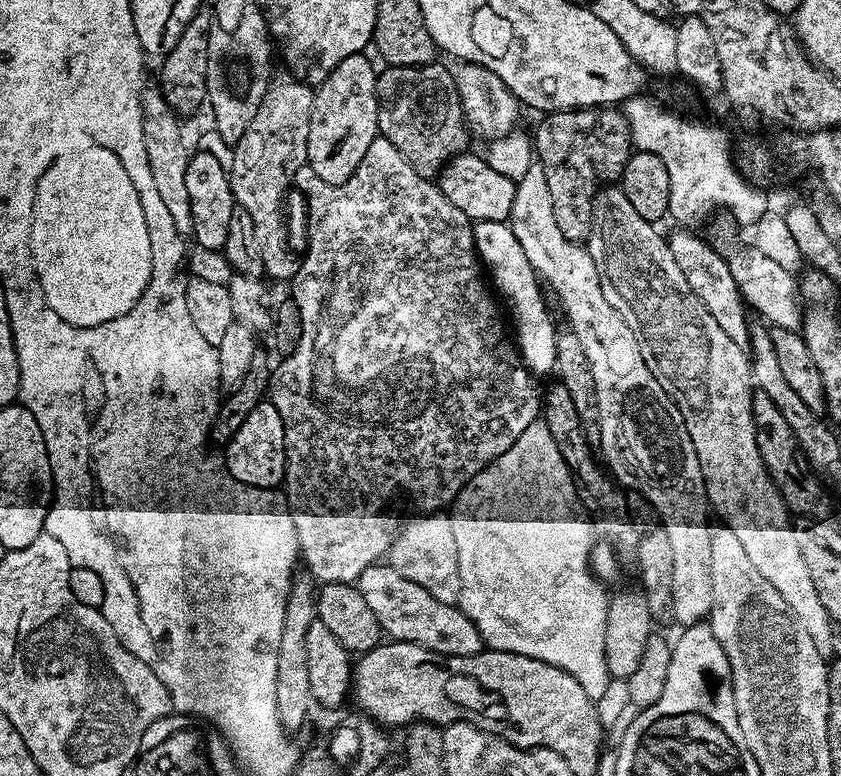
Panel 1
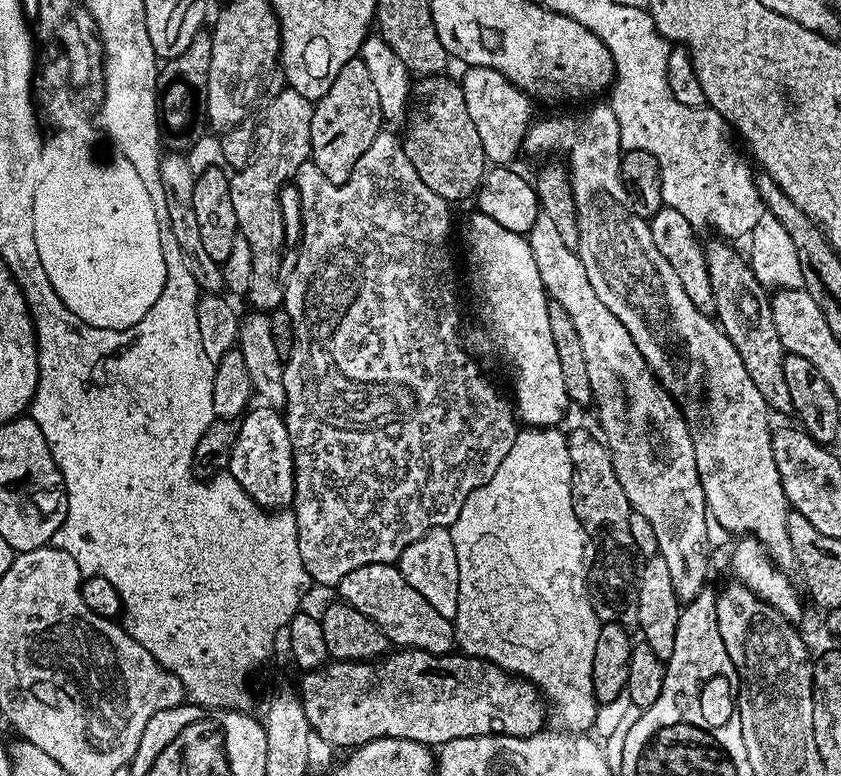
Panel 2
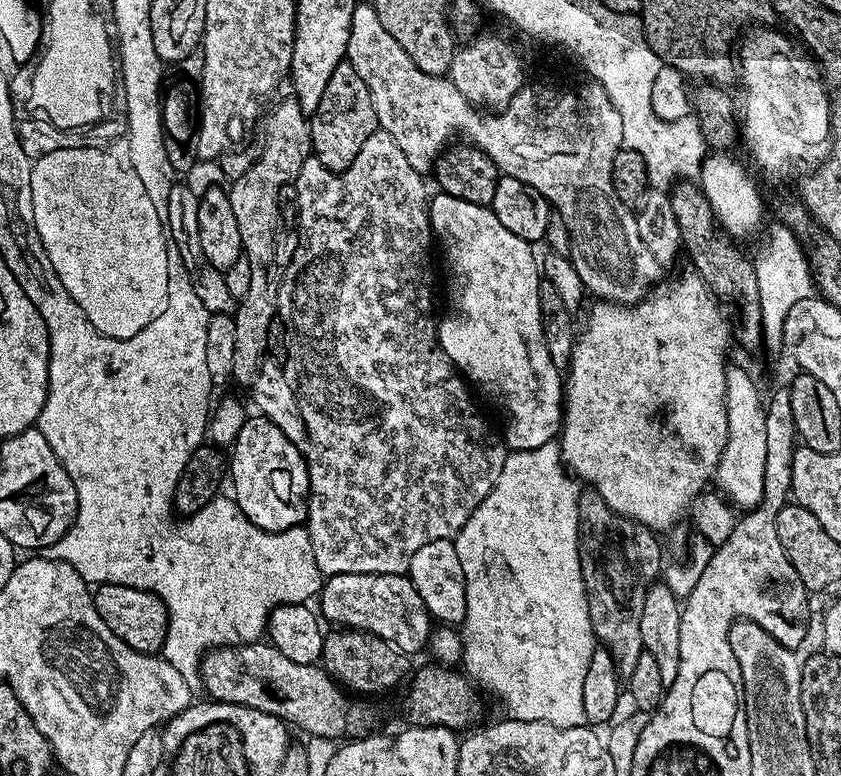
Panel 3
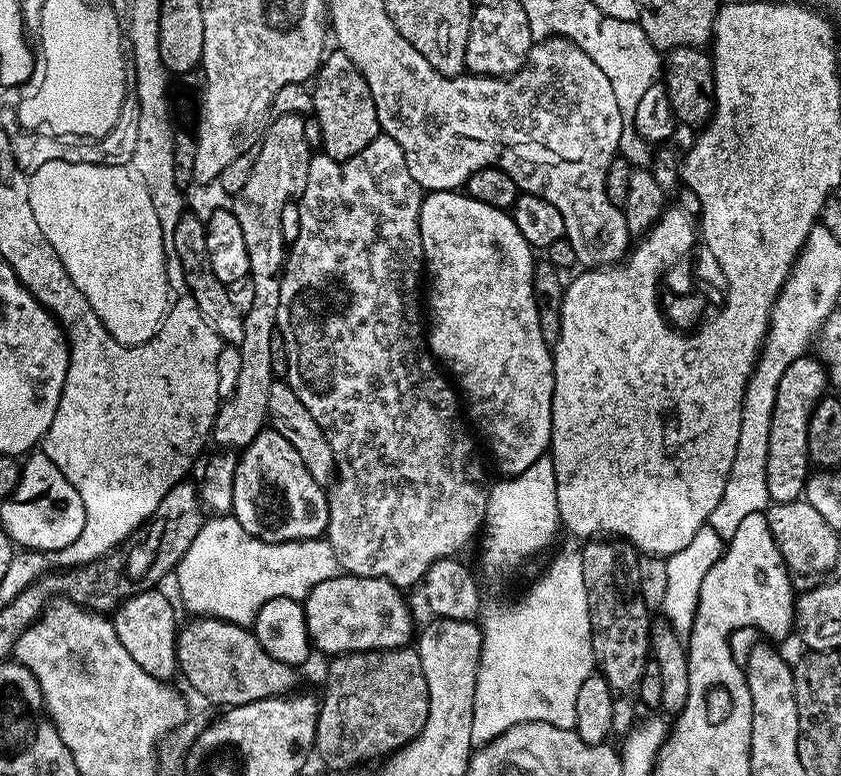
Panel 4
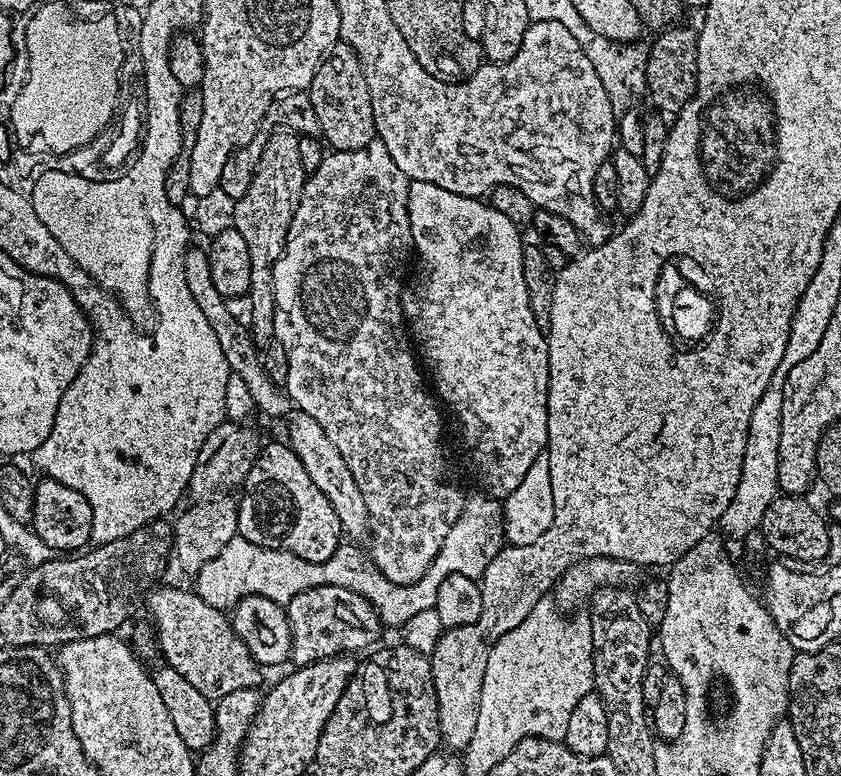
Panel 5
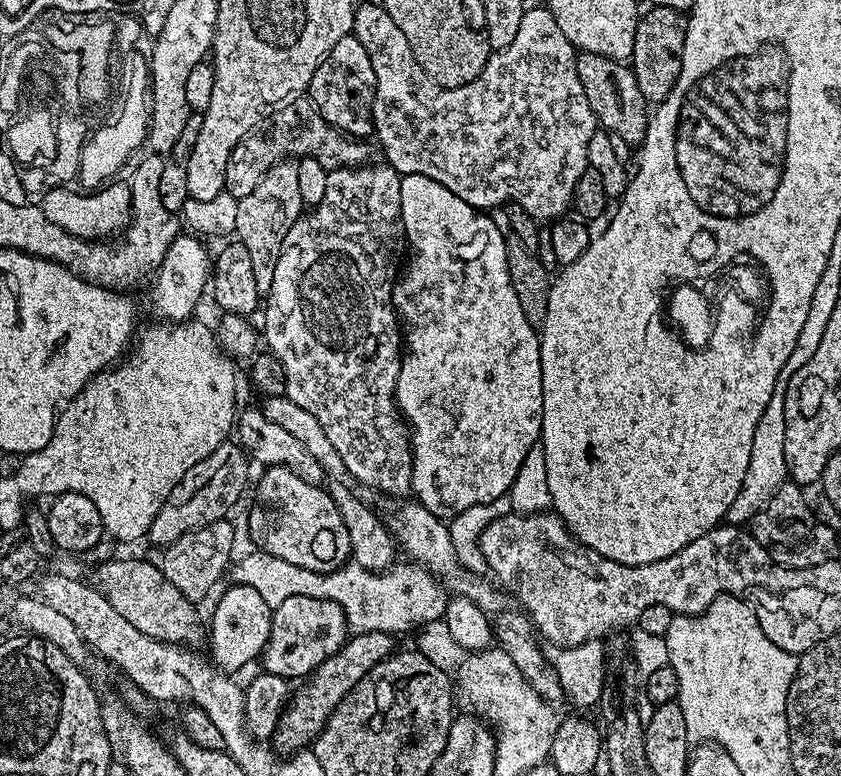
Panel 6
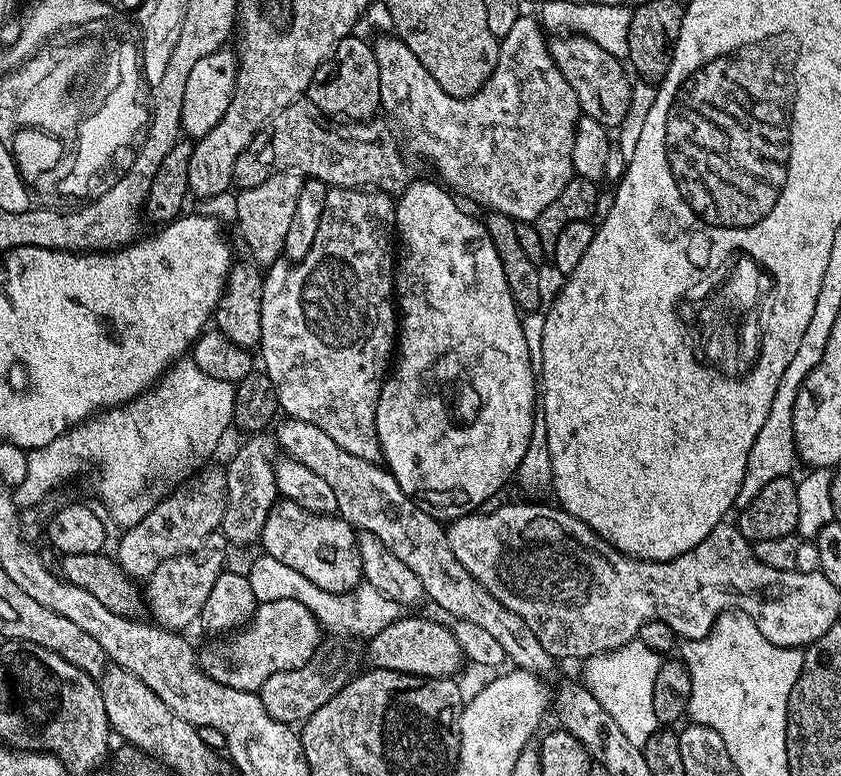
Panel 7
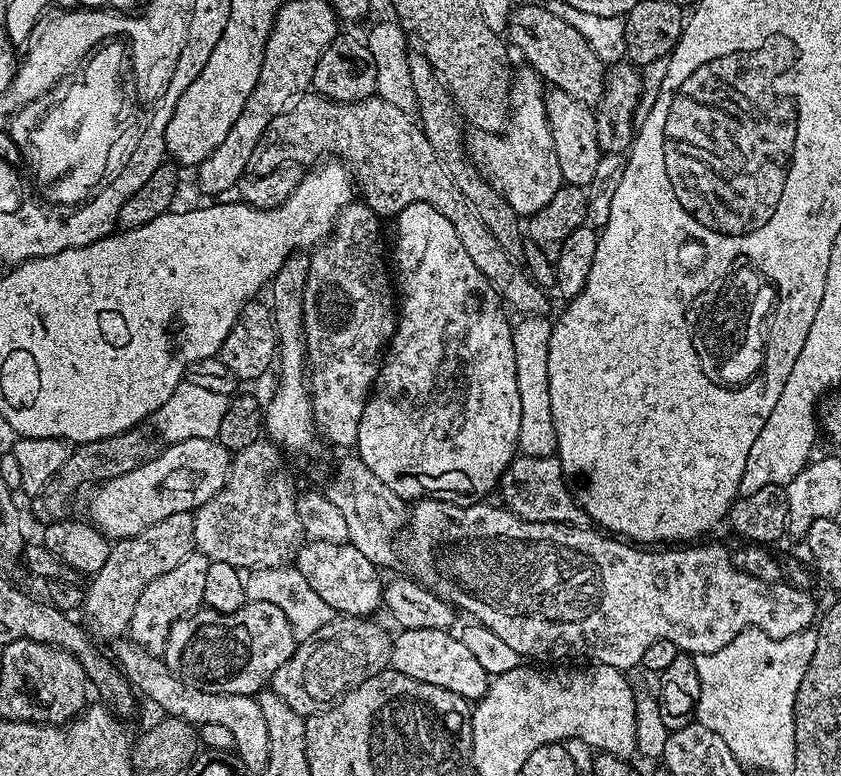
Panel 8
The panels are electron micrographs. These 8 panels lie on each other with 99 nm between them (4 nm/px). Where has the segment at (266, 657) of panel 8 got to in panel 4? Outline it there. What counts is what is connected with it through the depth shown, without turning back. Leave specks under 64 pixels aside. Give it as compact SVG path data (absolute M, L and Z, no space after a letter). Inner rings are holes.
M338 574L326 582L318 582L304 597L304 617L311 647L325 652L325 657L342 656L346 652L373 652L379 648L403 648L414 640L412 612L404 601L405 593L382 576L350 576Z

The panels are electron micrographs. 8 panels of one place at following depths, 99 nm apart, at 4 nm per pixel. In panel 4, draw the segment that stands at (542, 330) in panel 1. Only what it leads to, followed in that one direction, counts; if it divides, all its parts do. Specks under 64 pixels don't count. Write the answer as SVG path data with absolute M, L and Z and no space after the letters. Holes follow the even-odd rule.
M461 191L428 192L420 207L420 233L422 234L422 250L426 261L426 276L432 279L432 285L426 288L426 308L432 311L432 328L427 329L426 343L435 359L445 369L452 368L451 375L456 375L455 383L459 391L468 395L466 400L467 419L476 423L478 431L484 435L496 464L501 468L505 477L522 474L540 456L549 451L552 443L552 395L554 394L554 370L552 369L552 348L542 338L542 326L538 322L538 306L534 302L534 286L532 285L532 265L534 263L534 250L522 238L518 226L513 222L507 211L487 205L486 202L476 201L474 197L463 194Z

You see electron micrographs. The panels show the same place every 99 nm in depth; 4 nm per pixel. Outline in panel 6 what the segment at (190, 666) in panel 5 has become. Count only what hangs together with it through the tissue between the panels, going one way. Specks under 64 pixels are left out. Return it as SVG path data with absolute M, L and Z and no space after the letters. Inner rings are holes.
M120 558L118 560L106 560L96 570L93 581L103 594L110 606L118 611L118 614L129 622L130 626L135 626L142 634L154 638L156 641L164 641L167 644L179 644L181 647L197 649L200 644L205 643L206 628L201 625L200 616L196 610L197 605L186 598L184 594L168 578L163 569L146 561L136 558Z

